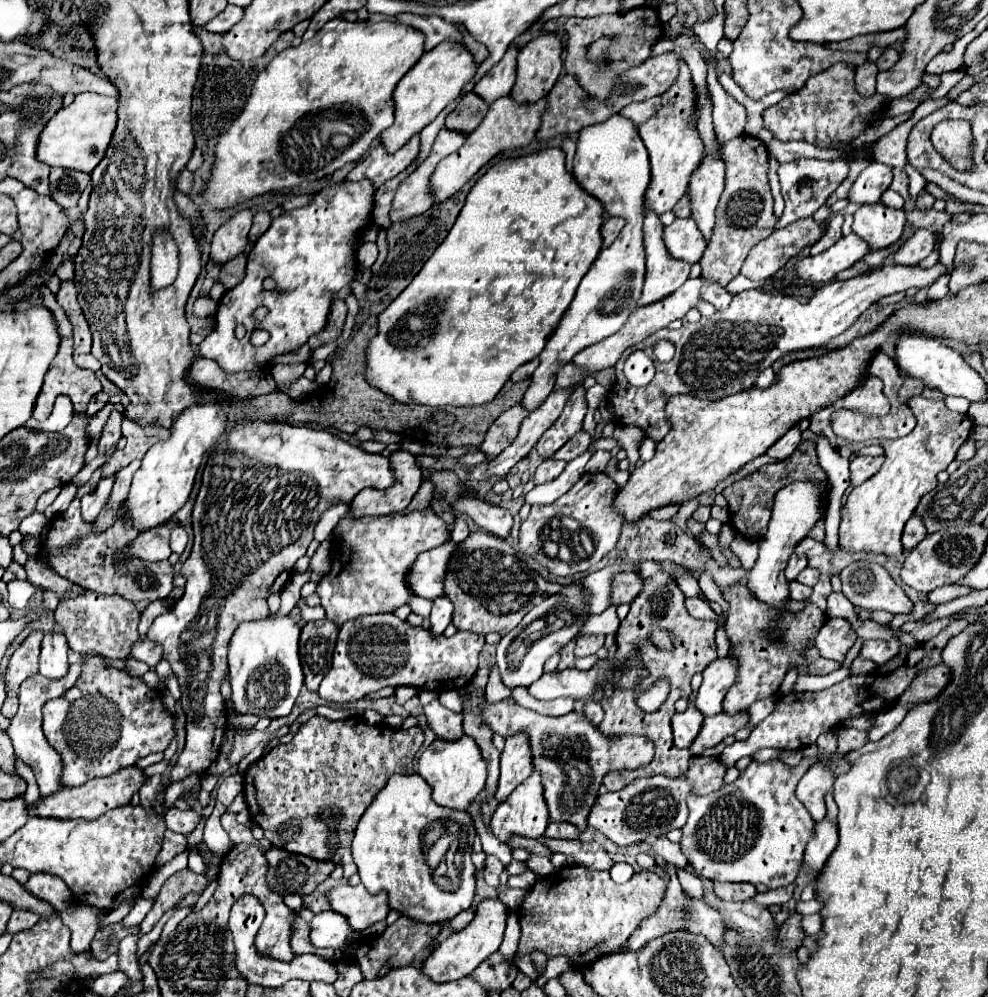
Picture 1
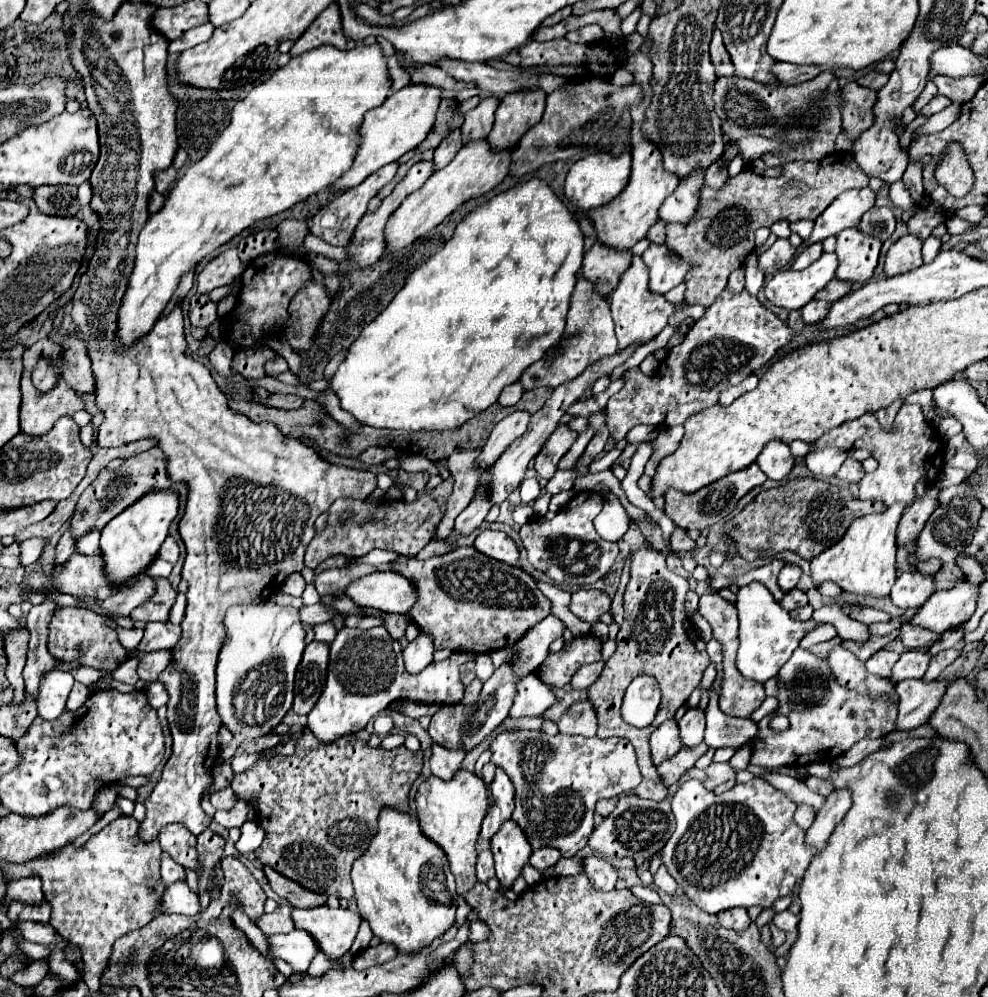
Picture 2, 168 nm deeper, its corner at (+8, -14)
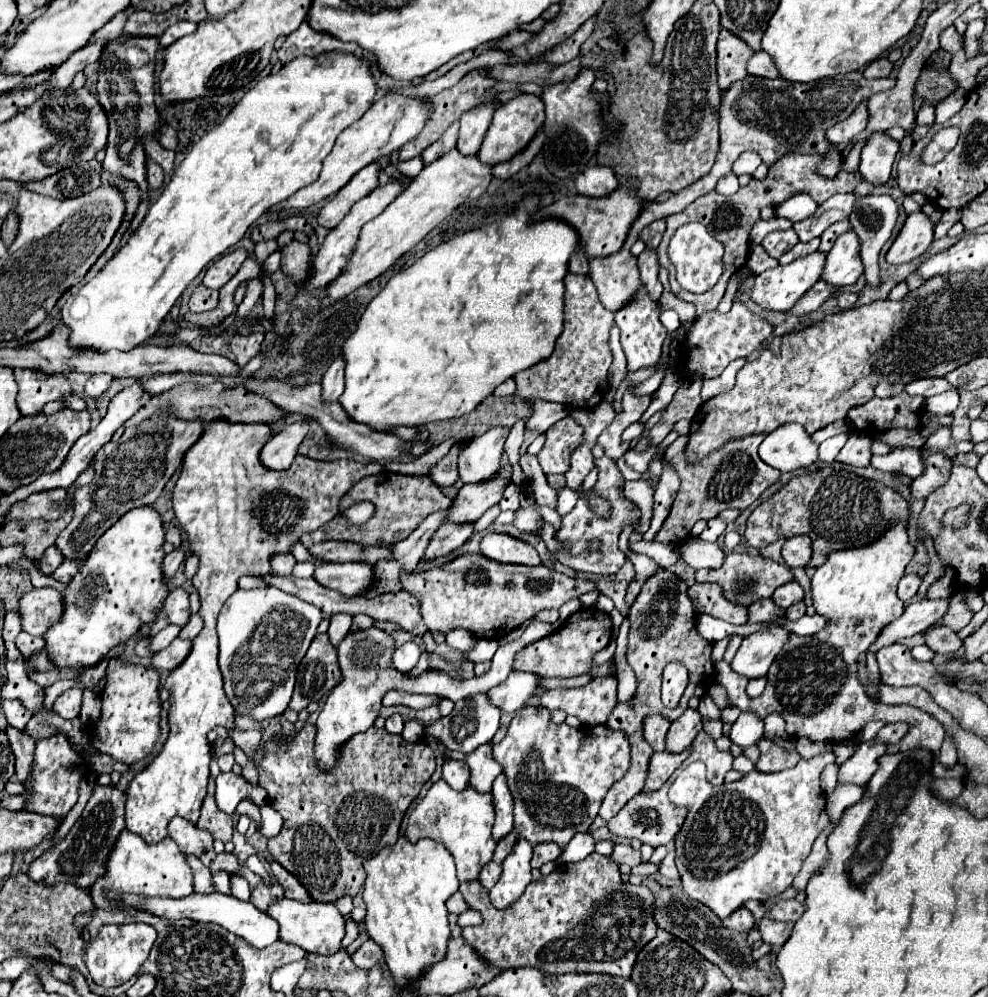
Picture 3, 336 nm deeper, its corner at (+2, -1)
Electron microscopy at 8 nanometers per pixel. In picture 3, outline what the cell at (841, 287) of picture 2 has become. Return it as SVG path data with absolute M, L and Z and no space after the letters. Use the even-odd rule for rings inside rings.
M818 280L818 282L790 308L788 314L792 314L792 316L806 316L806 314L818 310L832 294L834 294L834 288L828 286L828 284L824 284L822 280Z

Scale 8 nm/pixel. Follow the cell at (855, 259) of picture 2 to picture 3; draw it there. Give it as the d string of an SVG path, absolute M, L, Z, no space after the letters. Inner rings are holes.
M850 230L842 234L828 252L826 266L822 270L822 280L834 286L836 292L850 284L856 284L858 278L864 274L864 264L858 258L858 248L858 236Z

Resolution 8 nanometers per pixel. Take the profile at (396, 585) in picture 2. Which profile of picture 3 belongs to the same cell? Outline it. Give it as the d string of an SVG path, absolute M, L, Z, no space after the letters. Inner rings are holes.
M366 562L352 564L322 564L314 572L314 580L324 588L336 590L342 596L362 594L372 582L372 566Z

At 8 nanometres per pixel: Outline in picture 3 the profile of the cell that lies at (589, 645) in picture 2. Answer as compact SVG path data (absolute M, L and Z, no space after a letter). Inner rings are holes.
M580 608L576 614L572 614L554 634L522 648L516 654L514 670L532 672L538 676L558 676L558 678L572 678L590 672L592 668L592 656L606 648L612 636L612 620L608 614L604 614L598 608Z

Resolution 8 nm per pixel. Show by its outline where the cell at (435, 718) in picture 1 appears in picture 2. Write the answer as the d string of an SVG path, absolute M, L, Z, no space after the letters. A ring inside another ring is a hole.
M432 743L432 757L430 757L432 773L440 779L450 779L454 771L458 771L464 755L466 753L462 749L448 749L438 743Z

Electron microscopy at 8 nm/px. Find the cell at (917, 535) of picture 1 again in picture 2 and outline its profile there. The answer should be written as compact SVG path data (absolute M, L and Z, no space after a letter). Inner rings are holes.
M932 485L920 499L916 499L916 503L912 503L912 507L908 507L908 511L904 511L896 535L898 547L906 547L918 539L928 515L932 515L936 505L938 505L938 487Z

